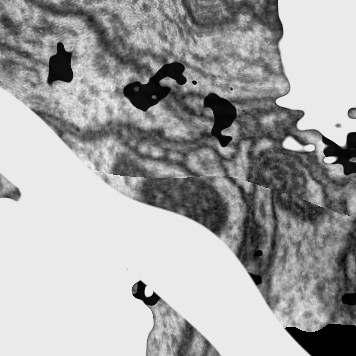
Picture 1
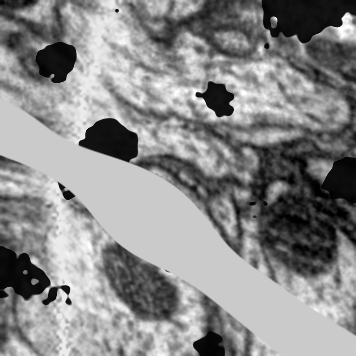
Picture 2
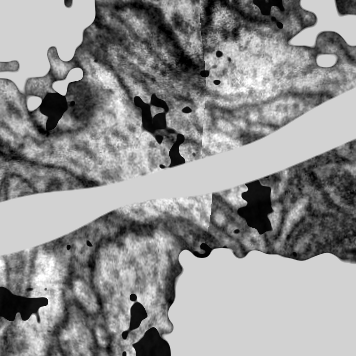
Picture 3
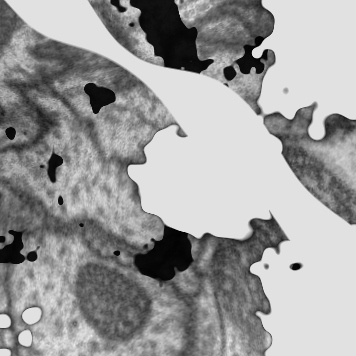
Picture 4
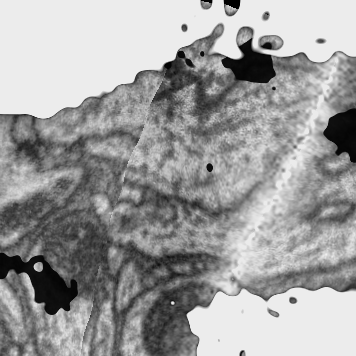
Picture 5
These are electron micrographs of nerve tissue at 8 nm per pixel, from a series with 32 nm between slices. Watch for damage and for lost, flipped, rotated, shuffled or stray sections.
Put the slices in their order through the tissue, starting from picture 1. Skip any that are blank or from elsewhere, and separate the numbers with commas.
1, 2, 5, 3, 4

